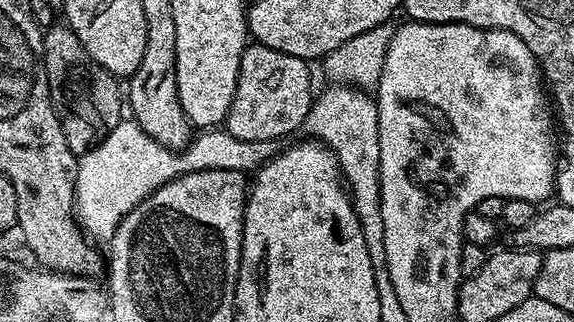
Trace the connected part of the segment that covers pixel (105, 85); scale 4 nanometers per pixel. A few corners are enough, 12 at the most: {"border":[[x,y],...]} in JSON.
{"border":[[66,24],[43,63],[65,140],[85,155],[124,121],[120,79]]}

